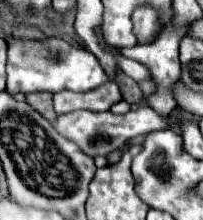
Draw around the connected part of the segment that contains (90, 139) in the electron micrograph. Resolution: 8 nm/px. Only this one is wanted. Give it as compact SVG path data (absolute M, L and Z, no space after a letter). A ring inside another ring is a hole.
M138 107L136 111L128 111L124 115L114 115L110 111L104 113L94 113L94 111L72 111L66 115L58 115L56 121L52 123L54 129L74 141L86 155L90 157L106 157L108 153L116 151L118 147L124 147L124 143L132 137L138 137L142 133L150 133L150 131L164 130L168 127L168 119L170 117L162 117L158 115L152 107Z

